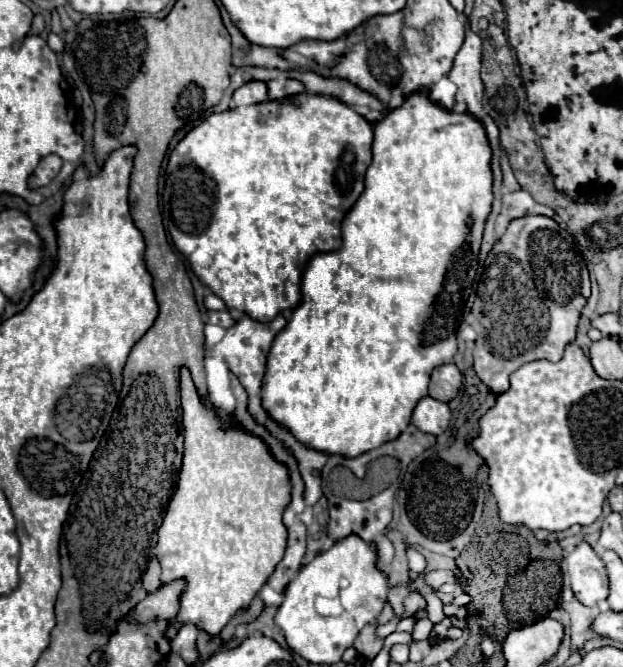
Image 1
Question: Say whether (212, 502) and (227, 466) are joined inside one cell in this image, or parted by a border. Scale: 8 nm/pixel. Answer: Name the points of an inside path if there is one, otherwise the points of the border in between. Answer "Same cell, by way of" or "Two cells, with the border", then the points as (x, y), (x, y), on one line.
Same cell, by way of (220, 484)

